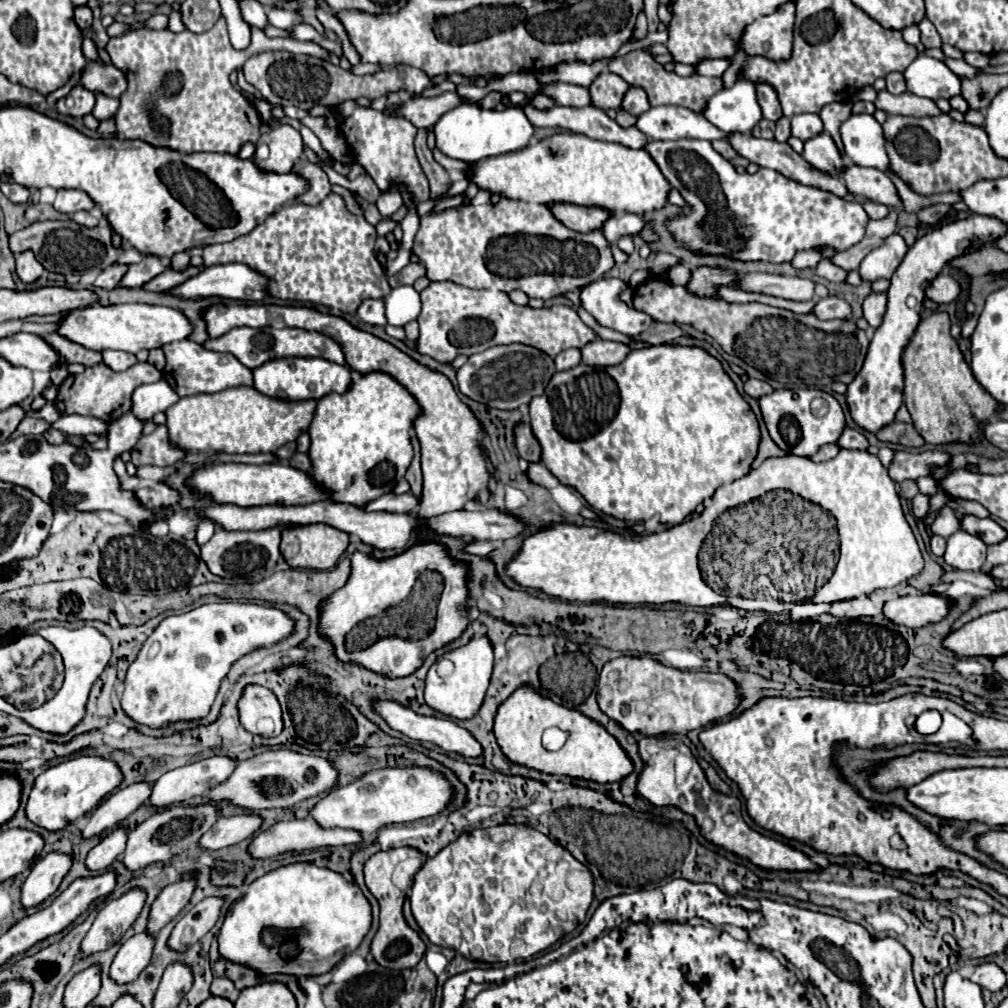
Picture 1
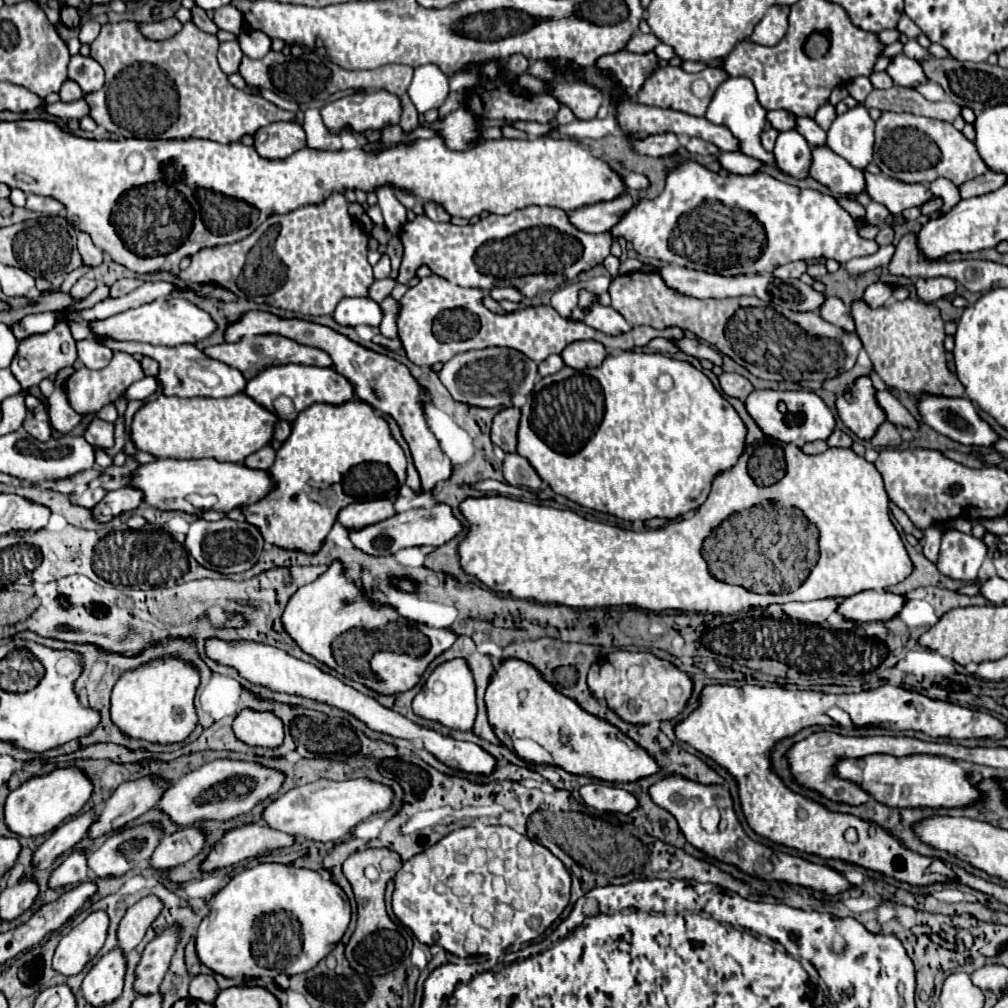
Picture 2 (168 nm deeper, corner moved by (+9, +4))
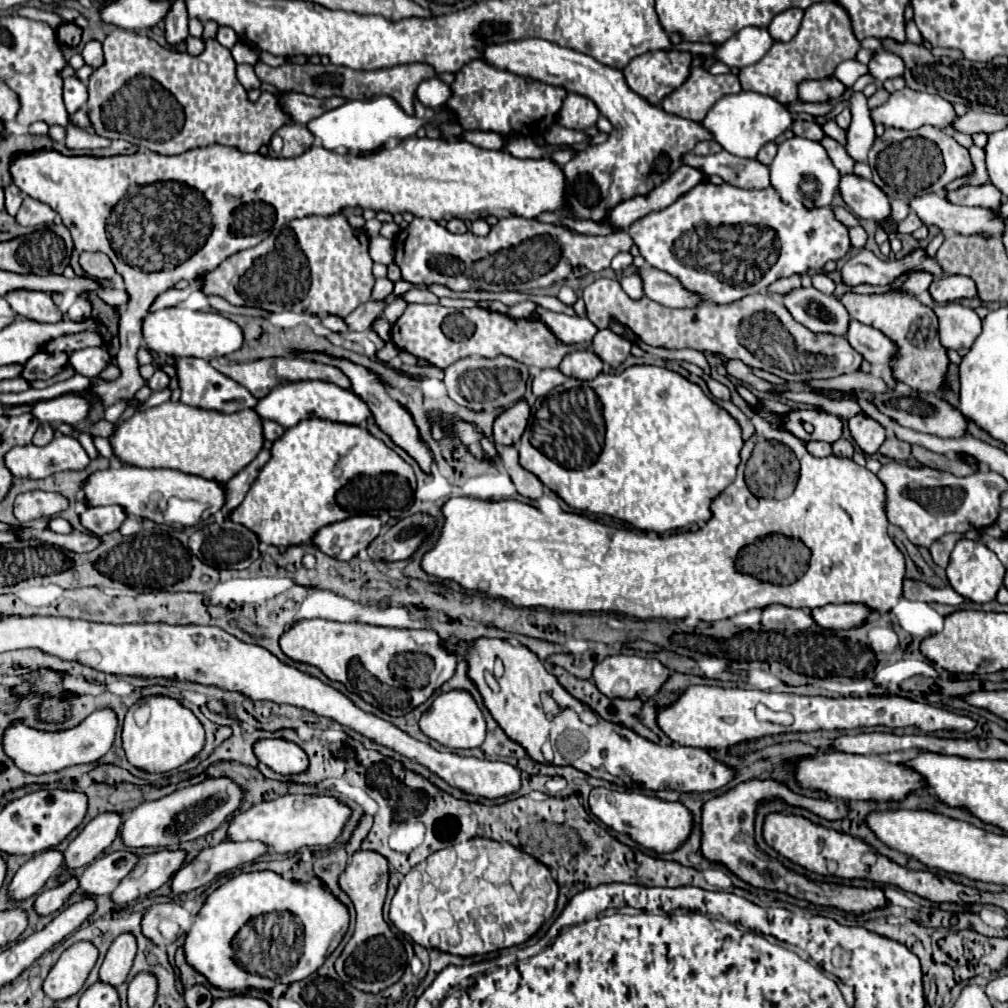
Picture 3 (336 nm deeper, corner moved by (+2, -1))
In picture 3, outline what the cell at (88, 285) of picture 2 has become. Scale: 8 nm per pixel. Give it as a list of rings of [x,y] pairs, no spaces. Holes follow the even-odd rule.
[[[76,298],[76,302],[70,306],[70,310],[68,310],[68,318],[72,320],[72,322],[82,322],[82,320],[86,320],[86,318],[90,318],[92,316],[92,306],[90,306],[90,302],[86,300],[86,298]]]

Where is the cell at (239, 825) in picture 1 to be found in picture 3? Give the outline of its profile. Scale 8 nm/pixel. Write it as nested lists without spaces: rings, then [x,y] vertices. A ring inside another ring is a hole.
[[[162,850],[148,856],[142,856],[138,864],[130,870],[130,874],[118,884],[118,888],[110,894],[114,904],[128,904],[158,890],[162,884],[170,880],[170,876],[182,868],[184,852],[182,850]]]

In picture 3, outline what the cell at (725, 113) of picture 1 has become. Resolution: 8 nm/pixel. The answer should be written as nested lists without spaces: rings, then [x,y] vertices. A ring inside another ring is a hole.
[[[742,90],[738,94],[730,94],[730,96],[724,96],[722,100],[718,100],[700,124],[702,124],[702,128],[706,128],[712,134],[712,138],[726,152],[730,152],[734,156],[742,156],[742,158],[756,158],[758,150],[764,144],[776,140],[782,132],[786,132],[790,128],[792,116],[774,98]]]

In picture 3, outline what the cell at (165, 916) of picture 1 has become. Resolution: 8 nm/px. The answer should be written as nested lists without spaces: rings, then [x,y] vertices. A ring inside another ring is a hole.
[[[132,934],[118,936],[118,940],[114,940],[114,944],[106,952],[106,958],[104,958],[102,966],[100,966],[98,980],[108,984],[108,986],[118,988],[126,980],[126,976],[130,972],[134,954],[136,954],[134,936]]]

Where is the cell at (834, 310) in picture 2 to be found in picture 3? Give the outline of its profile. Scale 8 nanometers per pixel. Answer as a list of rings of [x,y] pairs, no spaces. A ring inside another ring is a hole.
[[[856,320],[850,322],[850,332],[846,334],[846,338],[850,338],[850,346],[858,354],[862,354],[862,358],[868,362],[878,362],[878,364],[890,366],[892,358],[898,352],[898,346],[888,336],[884,336],[880,330],[860,324]]]

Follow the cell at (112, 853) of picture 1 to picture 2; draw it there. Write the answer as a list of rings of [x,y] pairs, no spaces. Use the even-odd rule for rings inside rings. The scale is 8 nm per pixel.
[[[77,849],[53,871],[53,875],[49,879],[49,887],[61,887],[61,885],[69,885],[69,883],[87,881],[87,871],[89,871],[87,851]]]

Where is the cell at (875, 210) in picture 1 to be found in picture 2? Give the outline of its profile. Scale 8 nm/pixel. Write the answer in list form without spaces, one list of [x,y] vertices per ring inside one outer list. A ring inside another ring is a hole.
[[[837,197],[837,201],[841,203],[841,207],[855,219],[855,221],[861,221],[865,217],[865,207],[861,203],[857,203],[855,199],[849,199],[849,197]]]

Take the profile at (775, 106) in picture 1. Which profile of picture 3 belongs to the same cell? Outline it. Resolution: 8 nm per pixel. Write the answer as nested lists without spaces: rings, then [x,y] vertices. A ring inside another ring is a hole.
[[[794,120],[792,128],[794,128],[796,136],[802,136],[802,138],[808,138],[814,142],[820,142],[824,138],[822,126],[818,126],[816,122],[810,122],[810,120]]]

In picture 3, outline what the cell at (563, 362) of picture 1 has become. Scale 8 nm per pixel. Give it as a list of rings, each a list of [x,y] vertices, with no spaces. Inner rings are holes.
[[[546,368],[540,370],[540,374],[532,380],[532,394],[534,396],[546,396],[552,388],[560,386],[564,382],[566,376],[562,376],[562,372],[558,372],[558,368]]]

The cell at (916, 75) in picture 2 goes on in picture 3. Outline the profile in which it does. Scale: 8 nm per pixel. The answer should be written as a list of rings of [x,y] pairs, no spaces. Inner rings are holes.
[[[876,50],[874,56],[868,62],[868,72],[870,72],[870,76],[874,76],[876,82],[884,82],[888,78],[902,76],[904,74],[904,64],[892,52]]]

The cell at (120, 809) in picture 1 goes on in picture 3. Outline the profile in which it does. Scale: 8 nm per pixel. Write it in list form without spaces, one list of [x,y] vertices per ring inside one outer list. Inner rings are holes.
[[[46,850],[32,856],[26,864],[20,866],[16,876],[8,884],[8,898],[14,902],[22,902],[34,896],[46,880],[62,866],[62,852]]]

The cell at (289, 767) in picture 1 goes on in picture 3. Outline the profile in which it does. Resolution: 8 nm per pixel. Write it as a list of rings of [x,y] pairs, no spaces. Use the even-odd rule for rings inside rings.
[[[208,778],[196,786],[186,786],[160,800],[138,804],[124,820],[120,838],[128,848],[168,848],[216,830],[244,800],[242,788],[230,778]]]

